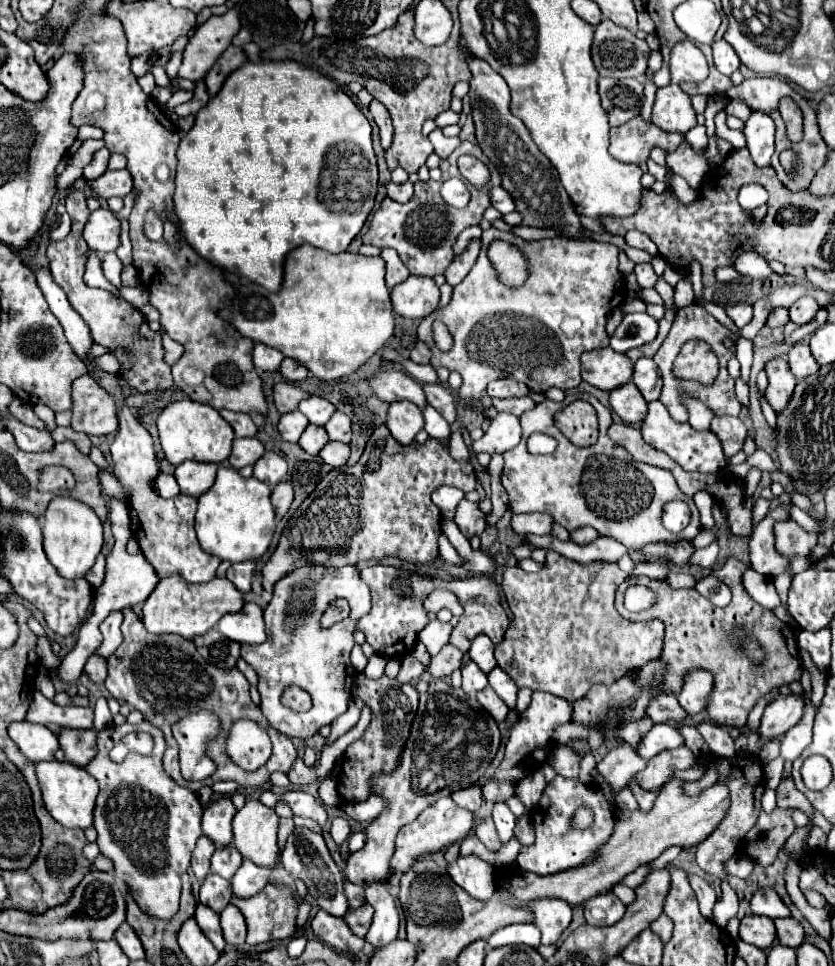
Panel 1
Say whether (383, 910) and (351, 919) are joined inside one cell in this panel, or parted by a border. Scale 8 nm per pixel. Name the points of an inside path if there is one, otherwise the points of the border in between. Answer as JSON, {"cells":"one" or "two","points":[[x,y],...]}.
{"cells":"two","points":[[365,903],[368,903],[374,909],[371,926],[365,938]]}

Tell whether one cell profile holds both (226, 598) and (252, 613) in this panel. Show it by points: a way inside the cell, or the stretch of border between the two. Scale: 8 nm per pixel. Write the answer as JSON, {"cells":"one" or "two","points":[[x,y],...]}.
{"cells":"two","points":[[217,627],[218,622],[226,614],[236,614],[236,612],[240,612],[240,610],[244,607],[245,603]]}

